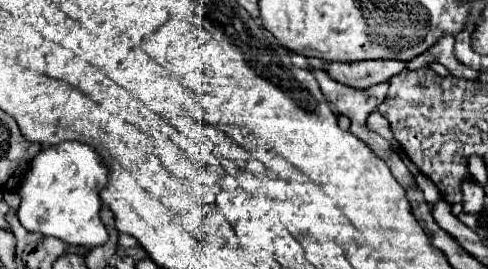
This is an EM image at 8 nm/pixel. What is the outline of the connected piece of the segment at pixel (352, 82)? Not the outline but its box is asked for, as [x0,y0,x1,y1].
[324,59,404,89]

